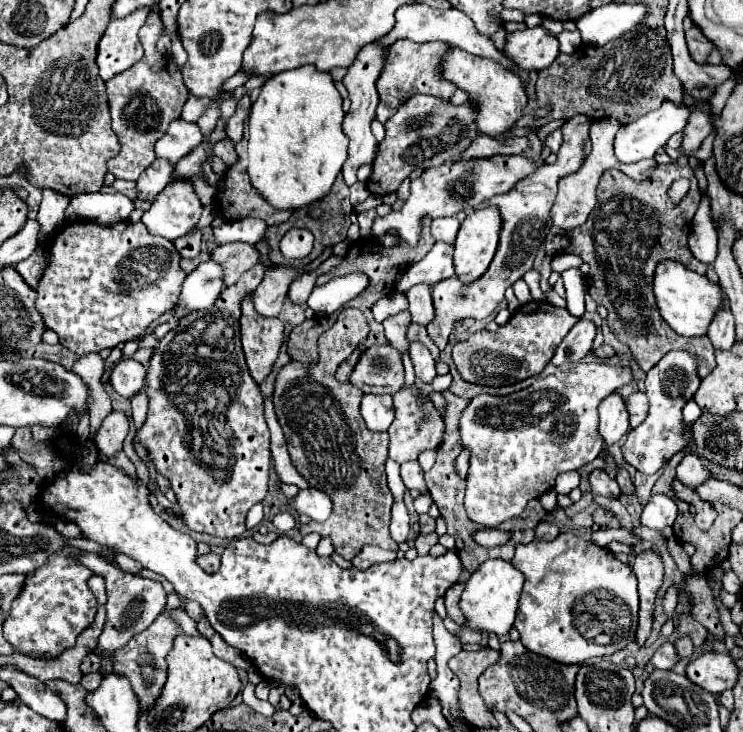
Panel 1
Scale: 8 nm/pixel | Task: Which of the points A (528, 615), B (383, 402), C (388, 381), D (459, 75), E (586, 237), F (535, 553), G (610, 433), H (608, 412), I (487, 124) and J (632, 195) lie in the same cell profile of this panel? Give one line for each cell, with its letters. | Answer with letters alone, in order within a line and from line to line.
A F
B
C
D I
E J
G H

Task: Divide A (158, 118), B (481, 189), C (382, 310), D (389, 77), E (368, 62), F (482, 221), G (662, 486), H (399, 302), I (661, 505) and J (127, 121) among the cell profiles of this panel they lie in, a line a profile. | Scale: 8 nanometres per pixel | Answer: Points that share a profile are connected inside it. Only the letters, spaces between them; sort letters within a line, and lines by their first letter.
A J
B
C H
D
E
F
G
I

